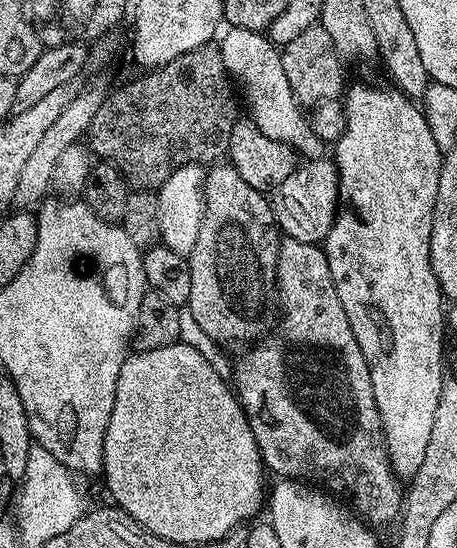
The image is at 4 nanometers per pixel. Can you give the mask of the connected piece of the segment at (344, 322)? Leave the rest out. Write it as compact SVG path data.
M286 239L277 250L275 288L283 313L275 332L285 344L262 343L254 356L238 366L235 383L235 395L245 409L264 467L278 472L278 477L312 482L328 490L369 526L392 520L393 524L402 514L403 484L389 461L369 367L339 302L324 247Z

